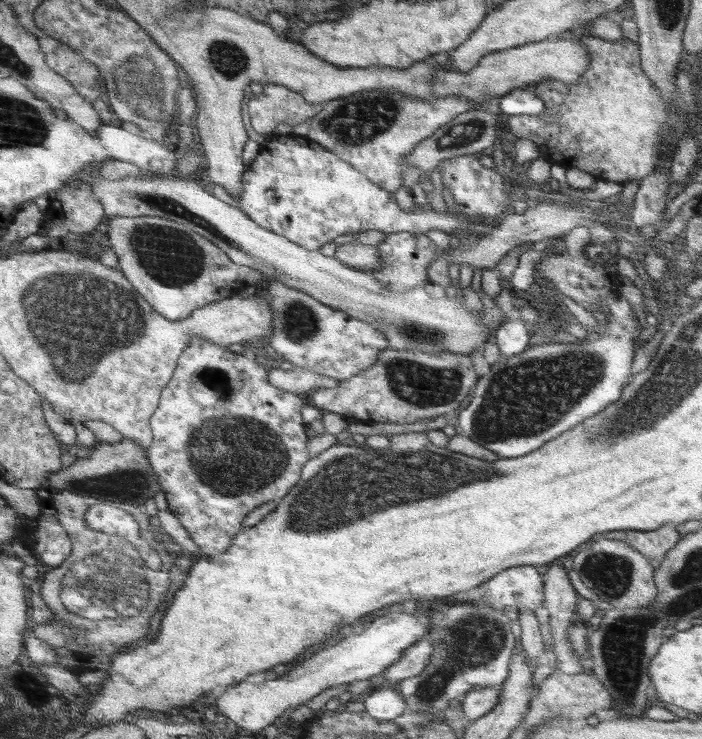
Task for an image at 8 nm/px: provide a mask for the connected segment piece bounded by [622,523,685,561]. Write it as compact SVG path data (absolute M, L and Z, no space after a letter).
M666 523L662 527L650 531L625 530L628 532L626 540L632 548L635 548L647 559L658 558L662 560L664 555L668 554L675 544L679 542L682 536L677 530L676 525Z

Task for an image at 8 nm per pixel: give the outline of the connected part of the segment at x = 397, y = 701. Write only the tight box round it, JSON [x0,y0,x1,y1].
[363,688,407,721]

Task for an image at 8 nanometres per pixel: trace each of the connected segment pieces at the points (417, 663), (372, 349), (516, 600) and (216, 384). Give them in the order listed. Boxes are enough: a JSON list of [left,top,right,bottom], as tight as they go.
[[381,638,433,684],[264,282,389,380],[480,565,542,609],[146,336,310,555]]

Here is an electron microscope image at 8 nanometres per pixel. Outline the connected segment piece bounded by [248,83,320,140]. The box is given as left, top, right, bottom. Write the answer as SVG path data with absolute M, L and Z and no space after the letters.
M272 83L264 84L261 96L252 96L248 101L250 126L266 140L274 137L277 124L286 123L296 128L308 122L319 108L308 104L300 93Z

